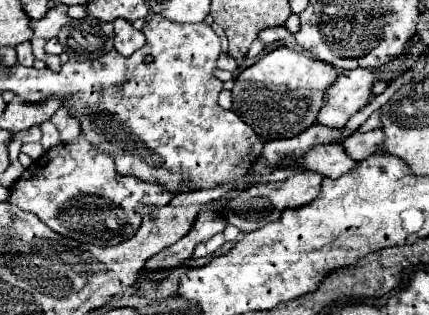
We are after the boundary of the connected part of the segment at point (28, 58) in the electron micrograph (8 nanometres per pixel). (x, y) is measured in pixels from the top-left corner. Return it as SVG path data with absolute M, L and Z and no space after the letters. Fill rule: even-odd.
M20 43L16 47L16 53L18 53L18 63L20 65L32 65L34 63L34 55L32 55L30 43Z

